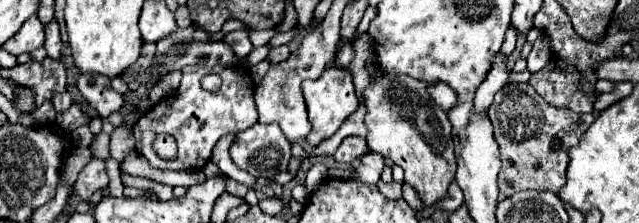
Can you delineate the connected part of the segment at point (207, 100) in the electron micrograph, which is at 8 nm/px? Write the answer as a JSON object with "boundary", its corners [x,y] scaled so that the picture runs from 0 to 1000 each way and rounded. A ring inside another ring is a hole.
{"boundary":[[[291,291],[285,309],[285,363],[279,408],[250,462],[244,462],[235,498],[228,498],[210,561],[210,614],[213,614],[213,677],[222,686],[232,731],[254,767],[282,767],[282,758],[316,758],[332,695],[335,650],[344,614],[382,587],[404,534],[401,462],[397,462],[397,363],[388,318],[372,300],[319,300],[319,291]],[[322,327],[344,327],[347,390],[332,417],[316,399],[313,354]],[[247,596],[260,596],[275,614],[279,641],[279,704],[269,722],[254,722],[238,677],[238,632]]]}

